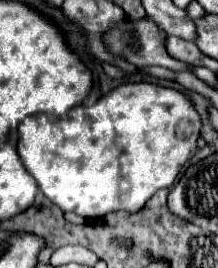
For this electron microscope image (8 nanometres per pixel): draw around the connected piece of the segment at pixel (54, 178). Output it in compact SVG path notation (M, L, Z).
M146 81L124 83L96 103L76 107L68 117L60 117L60 121L42 121L42 117L24 119L20 125L18 155L38 181L42 193L62 211L74 211L82 217L104 217L112 211L138 213L156 191L172 187L184 163L198 153L196 141L200 129L202 117L186 93Z

